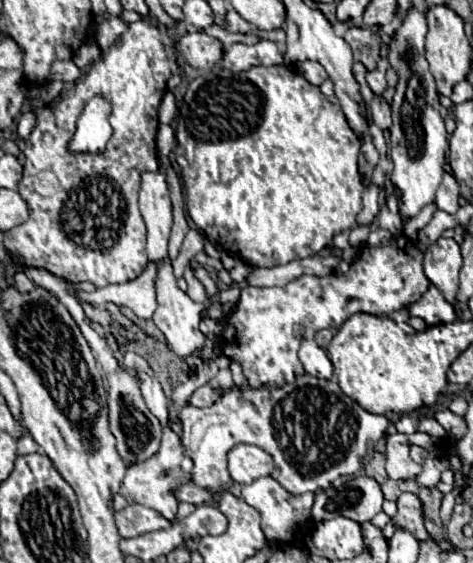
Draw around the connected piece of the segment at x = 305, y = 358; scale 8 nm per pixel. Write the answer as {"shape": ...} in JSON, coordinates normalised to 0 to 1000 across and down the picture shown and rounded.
{"shape":[[[641,606],[632,620],[632,638],[645,652],[645,659],[674,673],[700,673],[704,670],[704,645],[696,641],[691,627],[666,609],[666,606]]]}

